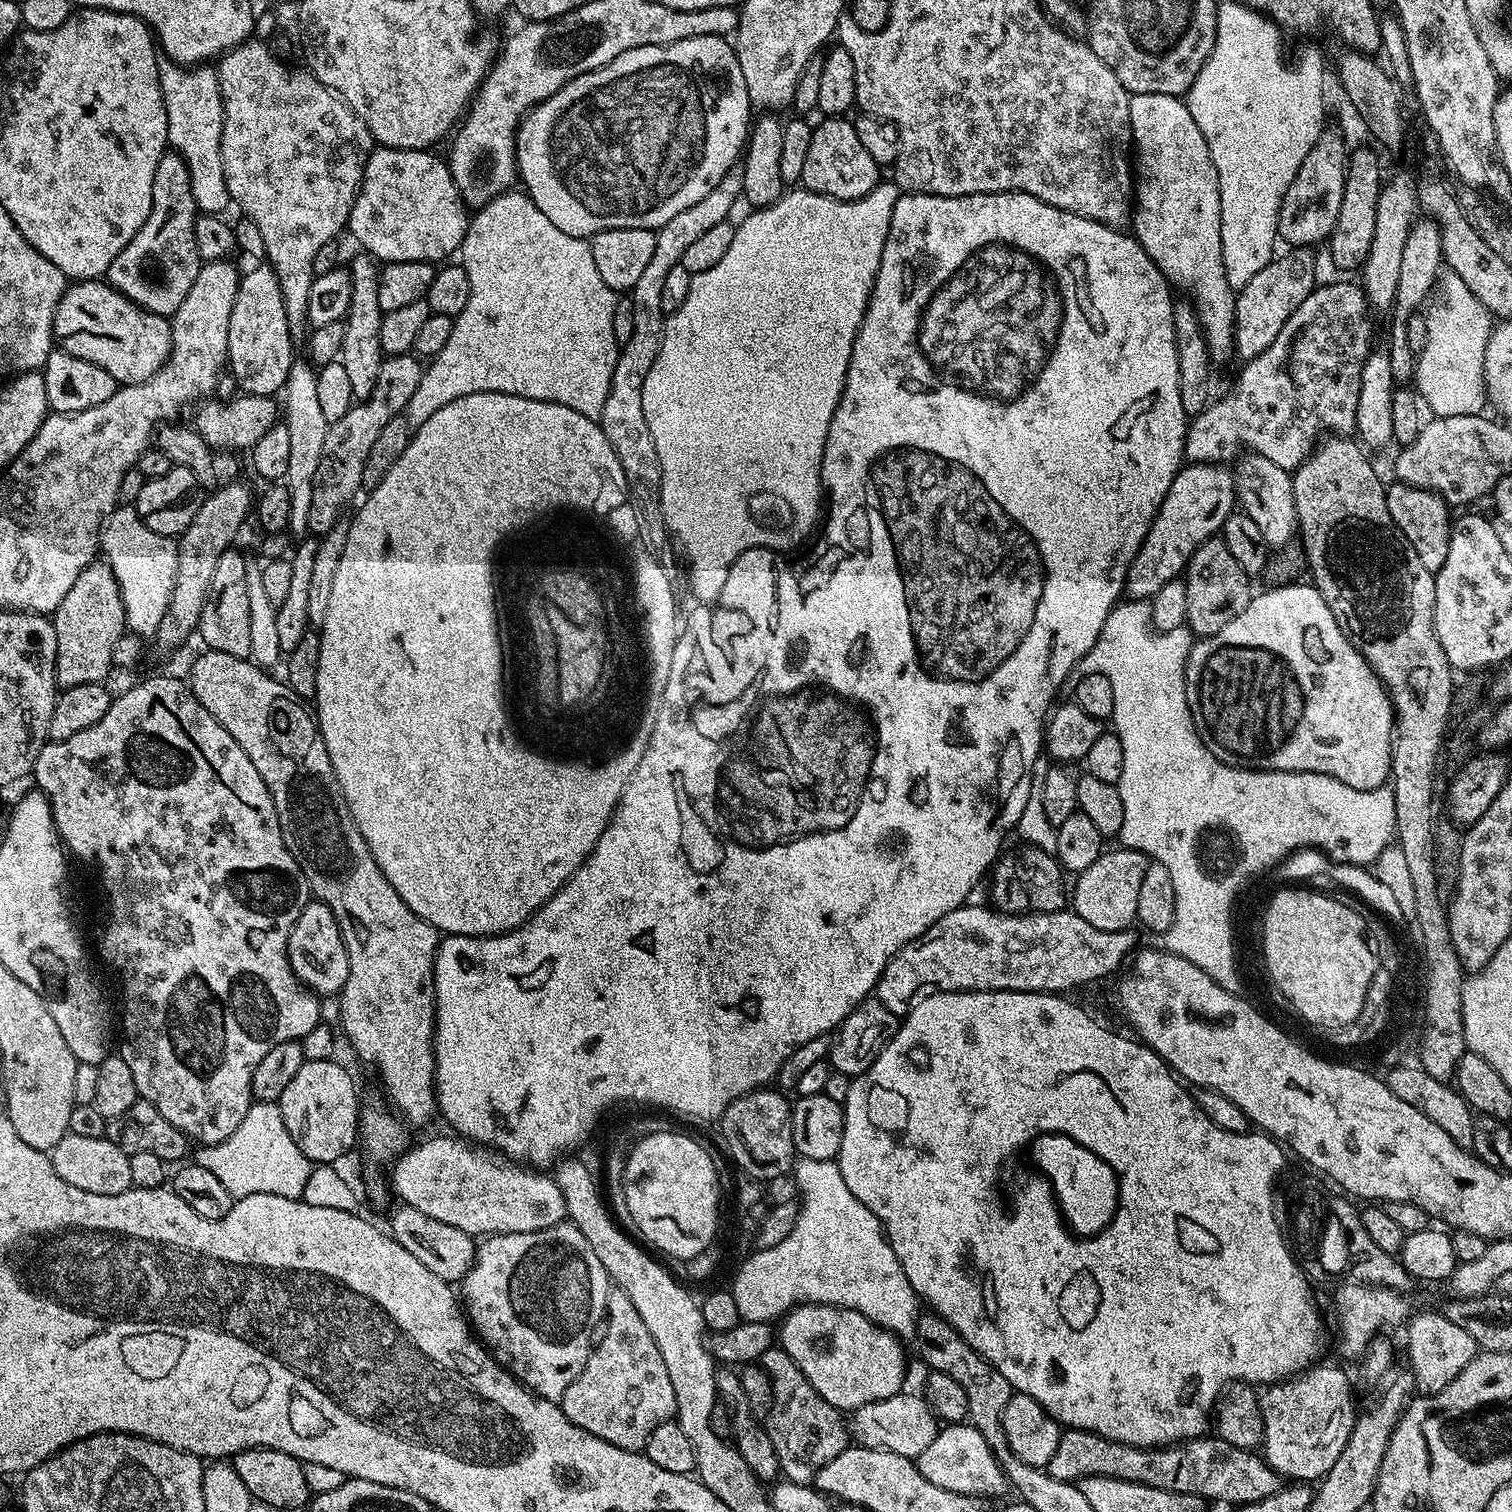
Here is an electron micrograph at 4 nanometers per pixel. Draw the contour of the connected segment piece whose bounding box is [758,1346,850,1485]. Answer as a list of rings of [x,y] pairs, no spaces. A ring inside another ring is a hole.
[[[767,1348],[760,1355],[758,1364],[772,1379],[773,1406],[766,1419],[766,1427],[770,1442],[774,1442],[774,1450],[778,1454],[780,1471],[791,1483],[811,1485],[818,1470],[822,1470],[830,1458],[838,1458],[842,1450],[849,1448],[849,1425],[840,1409],[830,1406],[830,1402],[826,1402],[826,1398],[810,1386],[806,1374],[798,1370],[794,1358],[790,1358],[784,1348]]]

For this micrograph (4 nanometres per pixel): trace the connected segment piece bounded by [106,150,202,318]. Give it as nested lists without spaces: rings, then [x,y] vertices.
[[[169,150],[154,170],[154,194],[146,222],[130,238],[130,242],[114,258],[106,273],[107,283],[117,288],[127,300],[133,300],[146,312],[170,318],[182,306],[202,263],[194,242],[194,222],[198,215],[194,193],[190,186],[187,164],[179,153]]]

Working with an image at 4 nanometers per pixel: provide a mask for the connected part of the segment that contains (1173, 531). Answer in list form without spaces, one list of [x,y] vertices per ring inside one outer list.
[[[1193,464],[1181,467],[1174,478],[1166,498],[1160,503],[1156,517],[1152,519],[1150,530],[1138,550],[1138,554],[1130,562],[1128,577],[1124,580],[1127,595],[1134,600],[1151,601],[1152,597],[1166,586],[1166,582],[1177,579],[1190,562],[1194,550],[1208,540],[1213,539],[1223,529],[1226,518],[1231,516],[1237,507],[1236,478],[1231,467],[1219,464]]]

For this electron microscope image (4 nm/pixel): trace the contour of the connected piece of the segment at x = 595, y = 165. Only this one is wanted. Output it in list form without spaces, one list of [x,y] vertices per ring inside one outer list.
[[[699,36],[698,38],[686,38],[682,42],[673,44],[655,44],[654,46],[638,46],[634,50],[626,50],[626,54],[618,54],[618,58],[611,60],[606,66],[598,70],[590,70],[562,86],[558,94],[546,98],[538,107],[533,108],[520,129],[516,132],[516,171],[519,183],[523,191],[562,230],[562,234],[591,238],[597,236],[607,228],[650,228],[659,230],[674,214],[682,214],[682,210],[690,210],[694,202],[702,202],[706,194],[722,178],[737,167],[742,153],[746,147],[746,141],[750,135],[750,117],[754,109],[748,91],[746,90],[746,78],[742,78],[742,66],[738,66],[736,49],[723,36]]]

